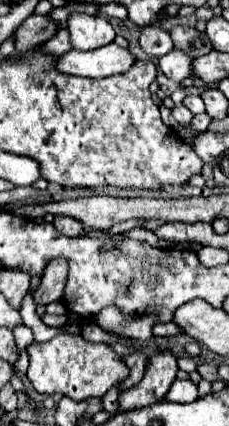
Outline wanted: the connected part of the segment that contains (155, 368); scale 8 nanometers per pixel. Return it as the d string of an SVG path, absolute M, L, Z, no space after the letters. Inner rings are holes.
M172 352L154 354L146 366L144 378L136 386L122 392L118 400L120 408L122 410L142 408L162 400L170 390L172 382L176 380L176 372L178 372L178 362Z

